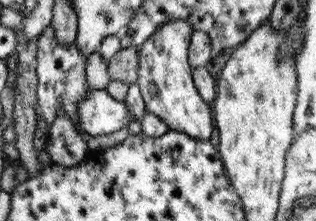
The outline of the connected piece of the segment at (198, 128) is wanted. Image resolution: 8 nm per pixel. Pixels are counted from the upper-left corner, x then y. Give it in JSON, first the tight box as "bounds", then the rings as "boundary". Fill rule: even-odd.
{"bounds":[137,19,213,139],"boundary":[[[173,19],[161,25],[153,36],[138,48],[139,72],[137,84],[145,102],[145,112],[161,117],[169,129],[187,133],[197,139],[210,139],[213,118],[209,103],[199,95],[189,67],[189,46],[193,27],[183,19]]]}

